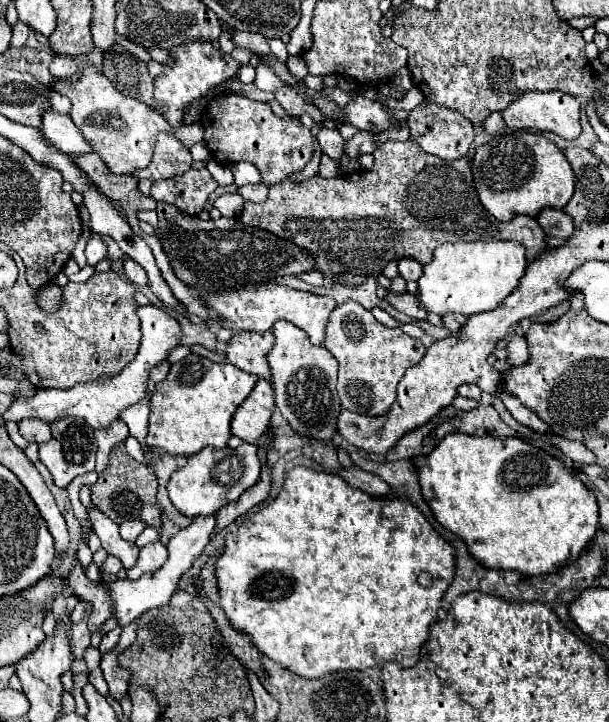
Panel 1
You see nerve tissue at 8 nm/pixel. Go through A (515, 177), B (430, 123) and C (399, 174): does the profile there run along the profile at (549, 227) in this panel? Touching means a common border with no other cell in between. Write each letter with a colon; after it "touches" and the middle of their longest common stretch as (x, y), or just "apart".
A: touches (551, 207)
B: apart
C: touches (540, 227)

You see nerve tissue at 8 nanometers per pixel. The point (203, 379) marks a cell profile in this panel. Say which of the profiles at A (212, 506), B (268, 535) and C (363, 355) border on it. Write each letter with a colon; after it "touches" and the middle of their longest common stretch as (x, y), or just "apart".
A: touches (207, 446)
B: apart
C: apart

